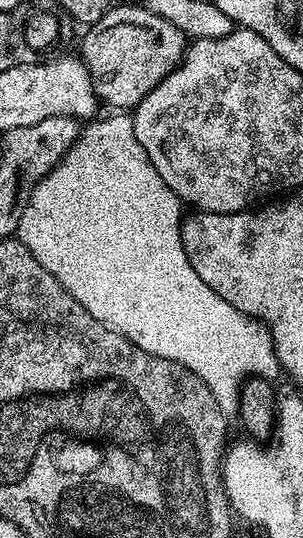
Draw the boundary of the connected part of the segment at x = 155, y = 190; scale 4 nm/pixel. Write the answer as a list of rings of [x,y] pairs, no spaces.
[[[102,115],[100,118],[86,123],[81,129],[81,137],[67,150],[65,157],[35,186],[35,190],[23,210],[23,218],[17,227],[16,239],[27,246],[27,250],[37,259],[39,266],[43,266],[43,270],[51,273],[69,291],[71,298],[75,298],[75,302],[79,302],[79,306],[83,306],[83,310],[87,310],[87,314],[91,314],[91,318],[95,318],[111,330],[123,334],[123,338],[127,338],[135,346],[139,346],[139,350],[147,350],[147,354],[167,358],[171,362],[182,364],[187,370],[191,370],[203,381],[207,390],[211,390],[211,394],[215,394],[215,402],[219,402],[221,413],[227,418],[236,417],[241,386],[246,380],[256,378],[273,382],[276,381],[276,376],[282,375],[281,363],[277,361],[269,329],[261,321],[235,310],[235,306],[231,306],[231,302],[227,302],[222,296],[215,294],[215,290],[211,290],[211,286],[207,286],[207,282],[203,282],[203,278],[199,278],[199,274],[195,274],[195,266],[191,266],[181,241],[183,205],[180,198],[173,193],[171,186],[167,186],[167,182],[163,182],[163,178],[159,178],[159,170],[155,170],[151,158],[147,158],[147,150],[143,150],[143,146],[139,146],[139,138],[135,138],[132,115],[109,115],[113,116],[103,117],[104,115]]]

